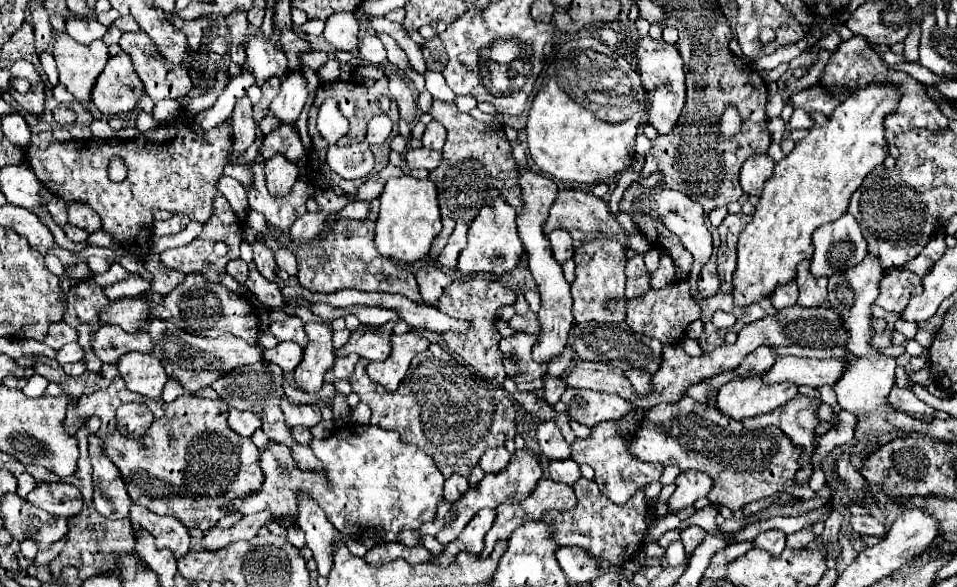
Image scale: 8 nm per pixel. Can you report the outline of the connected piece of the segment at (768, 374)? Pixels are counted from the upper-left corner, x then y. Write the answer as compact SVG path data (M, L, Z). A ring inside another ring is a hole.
M778 357L778 361L762 373L764 385L792 381L796 385L834 385L844 371L842 359L808 359L808 357Z

